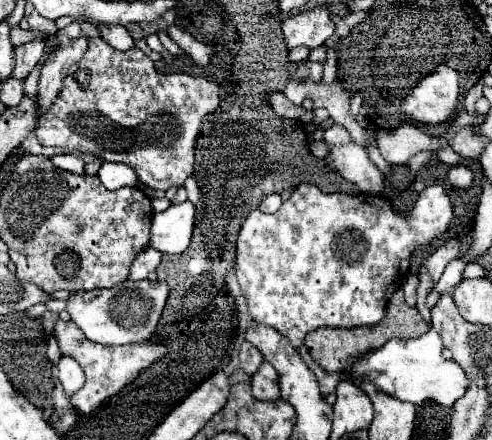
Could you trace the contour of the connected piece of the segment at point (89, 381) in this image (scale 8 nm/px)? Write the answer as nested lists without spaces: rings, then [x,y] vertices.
[[[57,321],[55,325],[55,337],[59,341],[59,347],[65,355],[73,357],[81,366],[85,374],[85,385],[73,395],[73,405],[81,413],[91,413],[97,409],[107,397],[117,395],[125,385],[129,385],[133,379],[137,379],[137,373],[145,367],[149,367],[153,361],[161,359],[167,349],[165,345],[151,345],[151,343],[137,343],[137,345],[121,345],[121,347],[109,347],[93,343],[85,337],[85,333],[73,323],[73,321]]]

